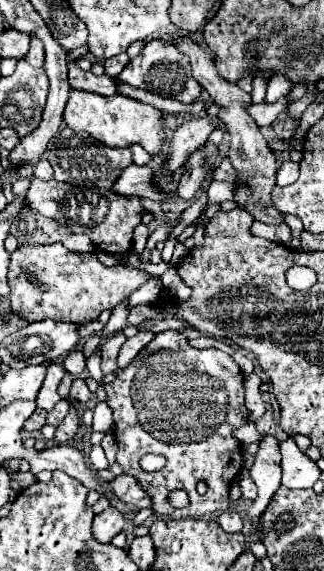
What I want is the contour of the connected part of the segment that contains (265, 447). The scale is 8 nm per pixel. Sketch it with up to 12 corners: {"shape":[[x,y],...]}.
{"shape":[[263,436],[251,480],[259,494],[247,510],[257,536],[261,516],[281,484],[281,454],[273,436]]}

